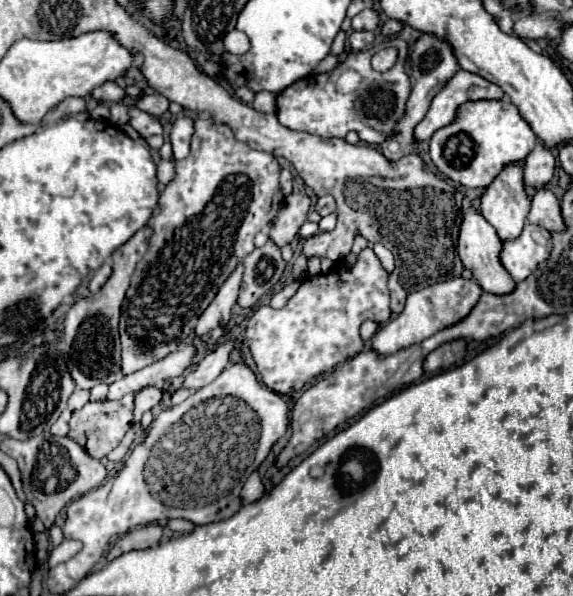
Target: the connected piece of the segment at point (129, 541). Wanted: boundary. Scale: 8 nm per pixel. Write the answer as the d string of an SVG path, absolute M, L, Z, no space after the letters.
M158 525L134 529L114 543L114 547L106 555L106 561L112 561L112 559L116 559L132 549L148 549L148 547L156 545L160 541L160 537L162 537L162 527L158 527Z

